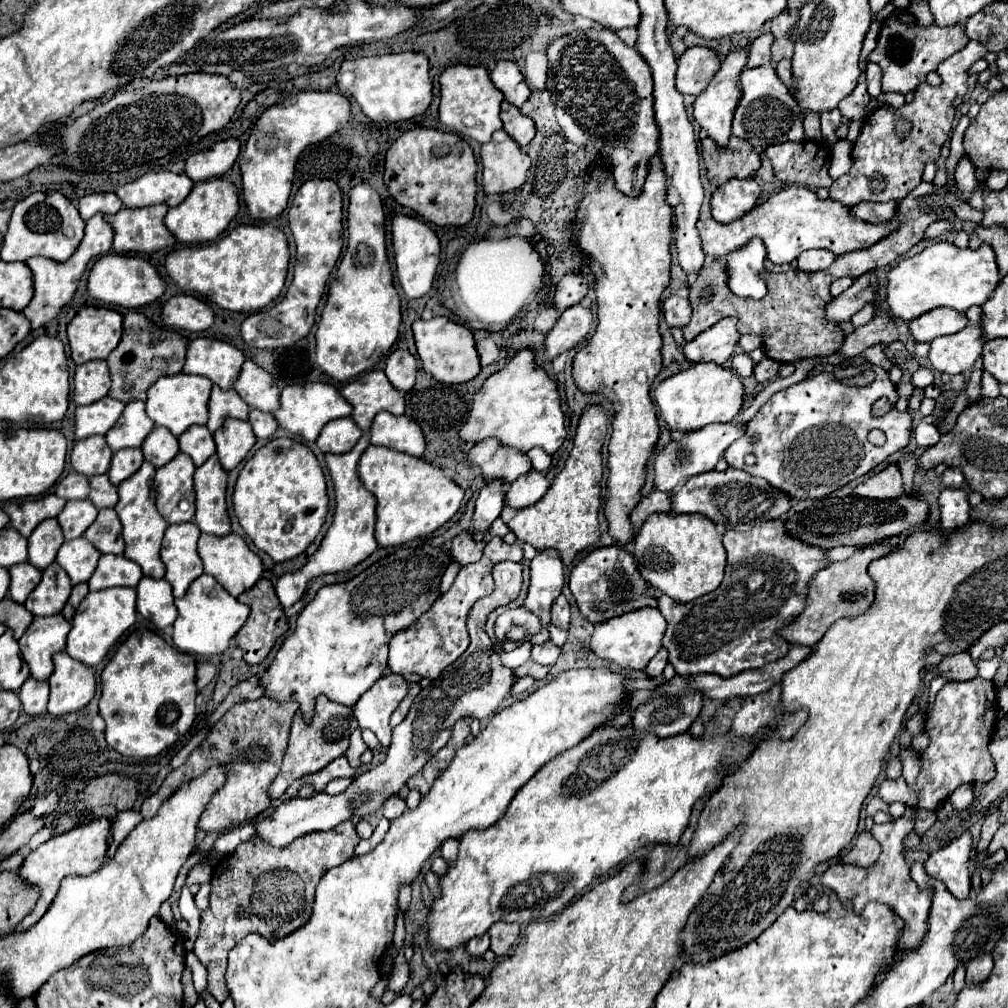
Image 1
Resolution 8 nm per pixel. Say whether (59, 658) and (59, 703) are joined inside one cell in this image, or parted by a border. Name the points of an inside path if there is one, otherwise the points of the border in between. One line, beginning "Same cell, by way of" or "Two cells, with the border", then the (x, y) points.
Same cell, by way of (64, 688)

